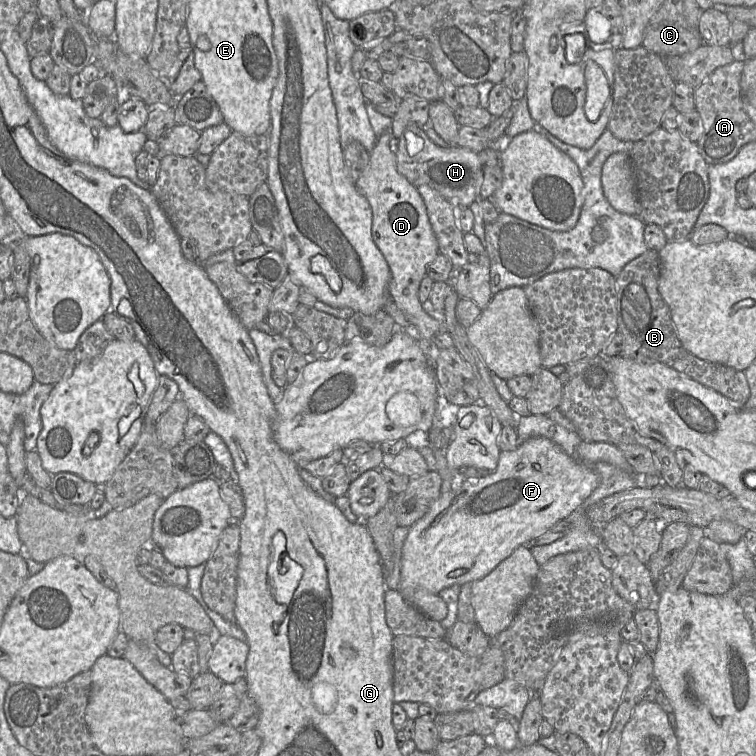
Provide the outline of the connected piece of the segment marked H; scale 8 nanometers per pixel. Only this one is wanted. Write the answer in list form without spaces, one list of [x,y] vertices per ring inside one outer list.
[[[415,125],[408,126],[398,138],[395,152],[398,172],[414,187],[428,185],[456,207],[469,207],[480,200],[483,164],[479,154],[458,146],[439,147]]]

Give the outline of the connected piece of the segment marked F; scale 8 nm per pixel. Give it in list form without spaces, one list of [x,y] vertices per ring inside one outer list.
[[[532,437],[513,451],[501,451],[498,466],[489,474],[465,481],[458,490],[441,493],[428,512],[409,530],[402,548],[399,592],[404,599],[416,590],[438,594],[452,585],[472,583],[487,576],[521,545],[566,519],[599,484],[593,466],[565,453],[545,437]]]

